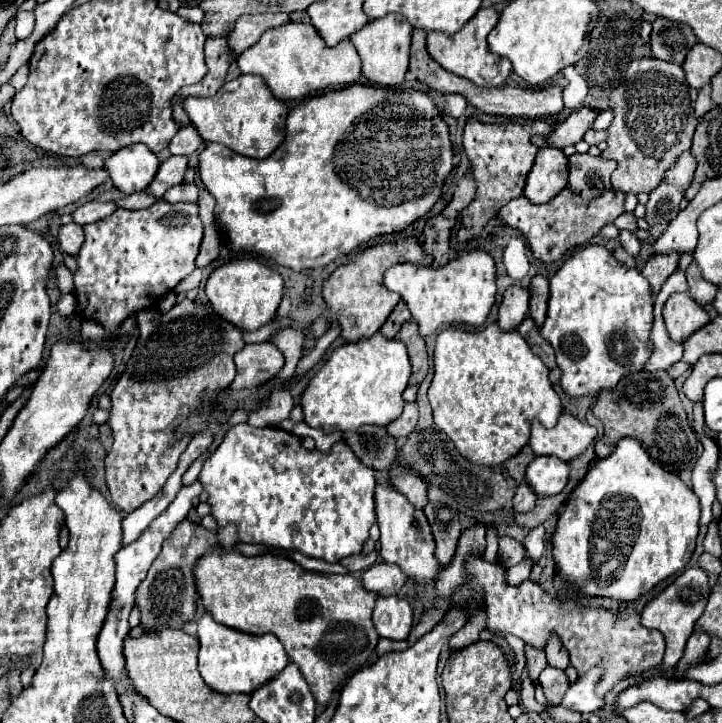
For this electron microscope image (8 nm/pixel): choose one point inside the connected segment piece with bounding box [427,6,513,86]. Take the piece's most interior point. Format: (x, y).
(467, 54)

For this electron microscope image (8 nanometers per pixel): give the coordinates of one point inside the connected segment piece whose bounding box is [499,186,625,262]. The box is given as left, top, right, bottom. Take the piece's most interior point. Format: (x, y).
(568, 220)

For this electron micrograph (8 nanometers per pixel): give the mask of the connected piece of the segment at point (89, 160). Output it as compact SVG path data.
M89 152L89 154L85 154L81 158L81 164L87 164L89 168L101 168L107 156L111 156L111 154L109 152L99 152L99 154L97 152Z

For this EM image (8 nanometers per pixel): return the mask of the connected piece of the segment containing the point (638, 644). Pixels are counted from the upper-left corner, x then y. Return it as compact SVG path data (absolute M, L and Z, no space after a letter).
M471 556L465 566L473 574L471 582L467 582L467 584L483 596L483 602L485 602L485 608L487 608L487 628L489 630L501 630L501 632L515 634L521 640L527 640L529 644L539 646L539 648L545 646L545 640L547 640L549 632L557 632L561 636L561 640L563 640L563 646L567 648L567 652L571 656L571 666L577 670L579 676L585 674L593 666L603 666L603 678L599 682L599 694L603 694L603 696L623 676L627 676L627 674L641 674L641 672L649 670L651 666L661 664L661 660L663 660L665 654L665 638L663 638L663 634L659 634L659 630L645 628L639 622L639 614L635 614L635 612L627 612L621 618L619 614L613 614L609 610L593 610L593 608L581 610L581 608L577 608L577 604L573 600L563 602L563 600L551 598L537 582L531 582L531 580L525 580L519 586L507 586L505 584L505 568L501 564L485 562L483 558Z

